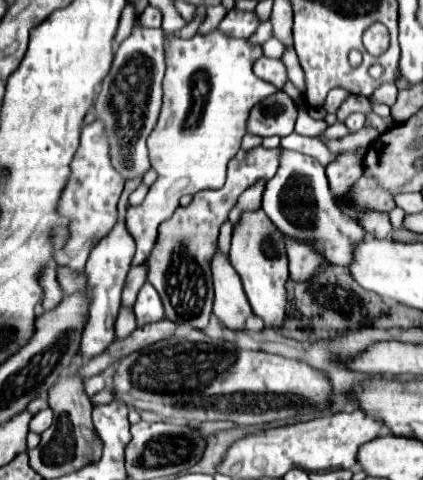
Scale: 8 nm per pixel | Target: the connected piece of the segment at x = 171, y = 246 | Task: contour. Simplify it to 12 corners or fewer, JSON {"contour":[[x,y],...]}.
{"contour":[[239,150],[219,190],[159,226],[147,282],[175,324],[205,330],[211,258],[237,198],[267,174]]}

